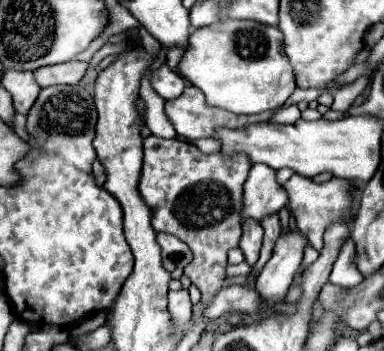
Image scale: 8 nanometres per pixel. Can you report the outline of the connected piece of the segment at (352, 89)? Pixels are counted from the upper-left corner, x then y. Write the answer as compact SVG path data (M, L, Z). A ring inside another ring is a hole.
M360 77L360 79L356 79L354 83L344 85L338 89L334 94L331 109L346 115L346 113L348 113L348 107L350 107L350 105L354 103L354 99L364 91L366 83L368 83L368 79L366 79L366 77Z

